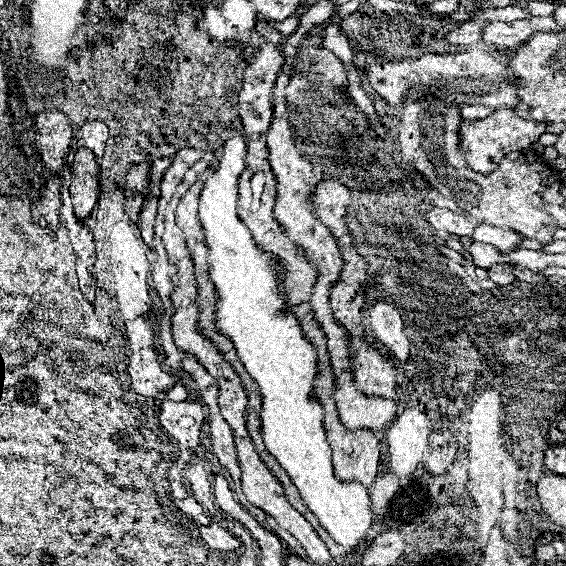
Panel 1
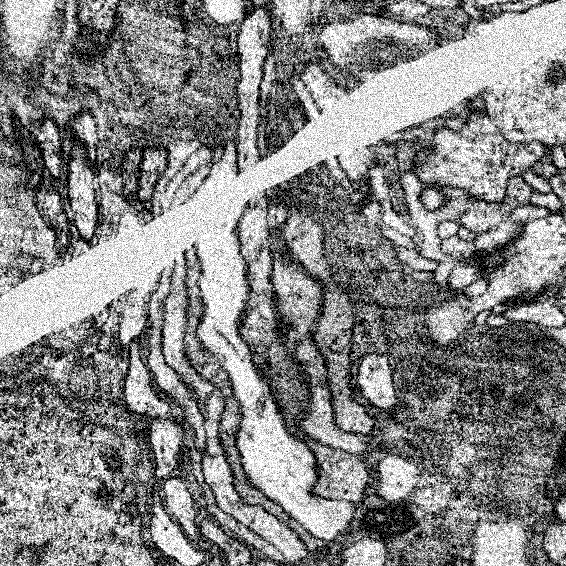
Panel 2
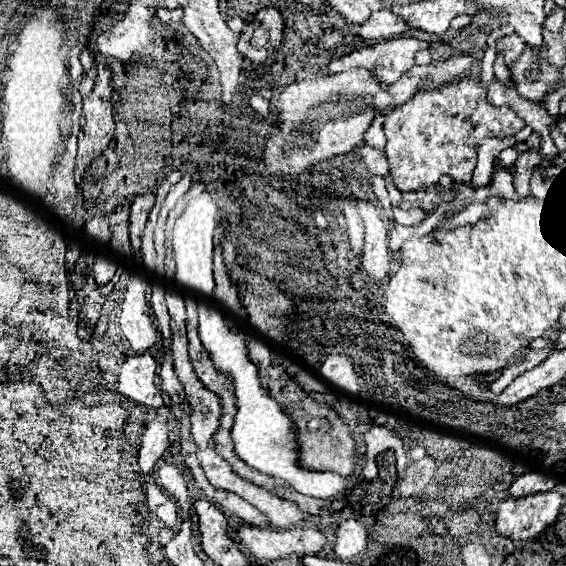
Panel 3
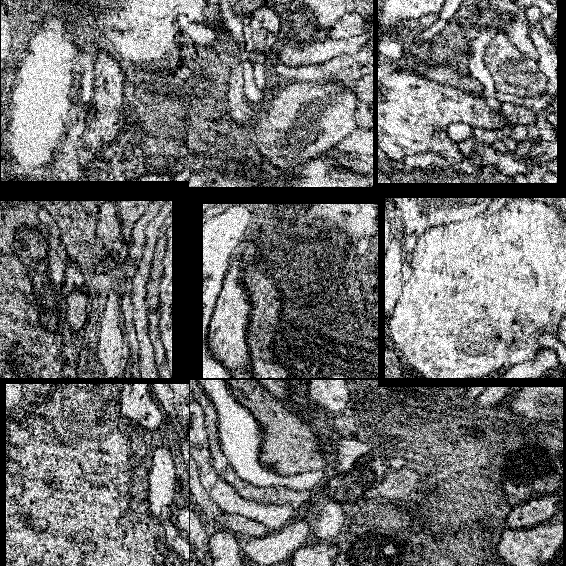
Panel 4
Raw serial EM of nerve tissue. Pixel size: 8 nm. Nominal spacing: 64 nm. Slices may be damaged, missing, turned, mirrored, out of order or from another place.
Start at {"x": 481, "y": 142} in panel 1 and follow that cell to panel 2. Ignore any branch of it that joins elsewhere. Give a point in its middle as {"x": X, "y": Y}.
{"x": 476, "y": 160}

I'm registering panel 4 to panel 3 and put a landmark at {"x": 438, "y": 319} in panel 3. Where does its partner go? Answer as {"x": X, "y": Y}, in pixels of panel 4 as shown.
{"x": 440, "y": 325}

